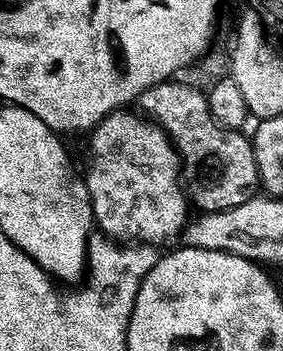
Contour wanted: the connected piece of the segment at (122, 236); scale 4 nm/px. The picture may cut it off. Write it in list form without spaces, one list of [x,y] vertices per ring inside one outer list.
[[[131,109],[112,111],[91,128],[91,156],[87,159],[85,182],[91,198],[91,214],[98,230],[106,238],[127,245],[160,245],[186,228],[189,222],[189,199],[181,182],[181,156],[175,144],[158,123],[139,115],[134,115]]]

